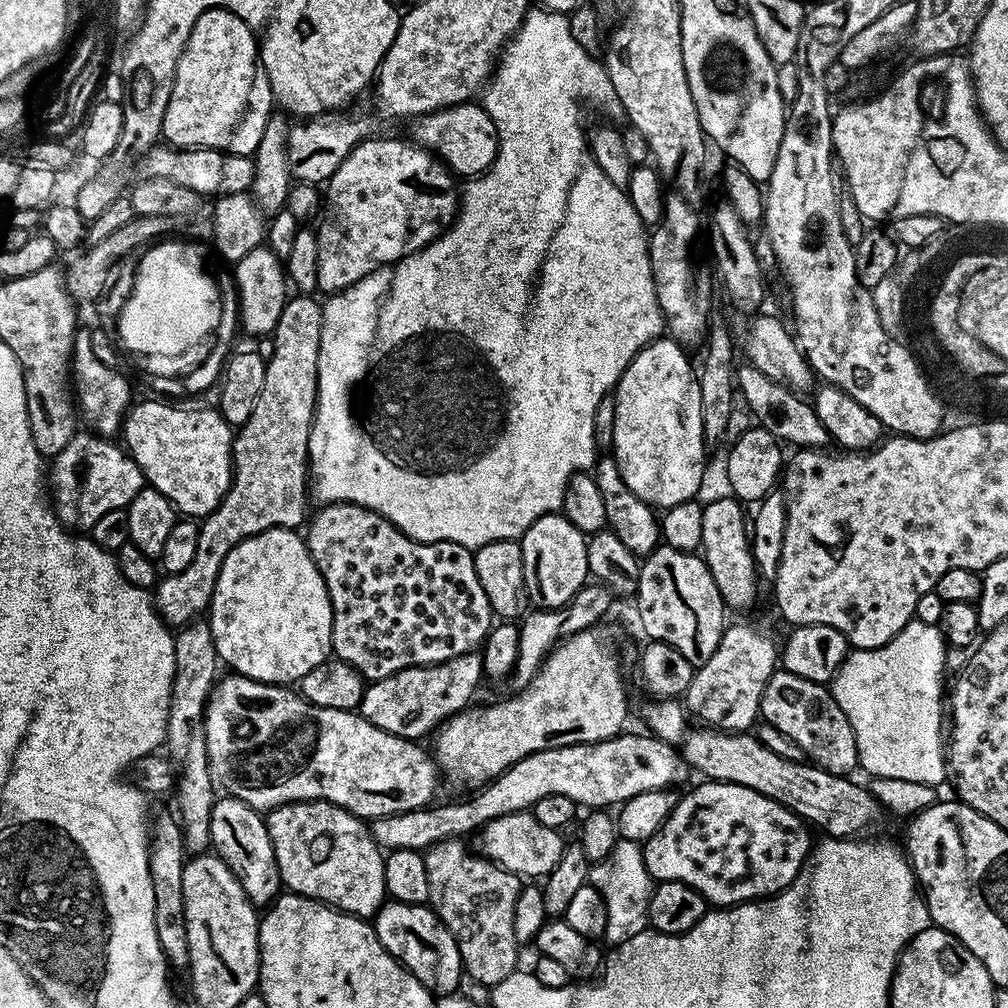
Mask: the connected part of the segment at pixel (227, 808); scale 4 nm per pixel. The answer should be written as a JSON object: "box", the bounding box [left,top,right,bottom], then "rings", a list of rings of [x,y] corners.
{"box":[210,795,282,910],"rings":[[[221,795],[212,805],[210,838],[212,839],[211,851],[219,856],[222,862],[226,862],[234,878],[238,878],[252,907],[264,910],[269,904],[273,904],[277,896],[281,895],[282,881],[265,817],[236,796]]]}

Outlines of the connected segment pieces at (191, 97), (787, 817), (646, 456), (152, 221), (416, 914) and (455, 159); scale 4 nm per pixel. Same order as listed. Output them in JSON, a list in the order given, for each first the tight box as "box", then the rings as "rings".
[{"box":[163,8,274,157],"rings":[[[211,8],[203,12],[194,22],[194,30],[190,30],[186,46],[182,50],[178,62],[174,65],[174,71],[176,74],[174,90],[170,94],[170,106],[166,106],[163,139],[175,149],[214,148],[221,150],[221,152],[251,157],[256,151],[258,142],[262,142],[262,130],[266,130],[268,117],[274,112],[274,101],[268,75],[264,73],[264,68],[260,64],[256,35],[248,29],[246,22],[242,22],[242,18],[238,18],[233,12],[225,8]]]},{"box":[643,780,814,906],"rings":[[[720,780],[700,782],[697,788],[681,795],[676,809],[668,821],[650,839],[643,841],[644,861],[653,881],[681,880],[698,890],[712,906],[731,906],[749,900],[759,900],[776,895],[789,888],[794,878],[804,869],[804,863],[814,847],[809,825],[786,806],[750,790],[750,786],[724,784]]]},{"box":[611,338,706,510],"rings":[[[661,338],[652,341],[651,344],[647,344],[647,346],[632,359],[630,366],[622,374],[620,383],[617,384],[614,389],[616,413],[614,414],[611,451],[614,453],[614,459],[618,466],[618,470],[622,474],[622,482],[626,482],[626,486],[630,486],[630,490],[634,490],[634,494],[638,494],[638,498],[642,498],[656,510],[667,510],[687,500],[697,499],[697,497],[701,495],[699,493],[700,483],[704,480],[704,452],[706,452],[706,445],[703,436],[700,381],[697,373],[695,371],[692,373],[692,364],[688,361],[688,356],[684,352],[687,351],[671,338]]]},{"box":[66,215,174,301],"rings":[[[136,215],[133,220],[126,222],[126,226],[121,226],[116,233],[110,234],[110,238],[104,238],[102,242],[92,244],[85,256],[78,257],[69,268],[66,268],[68,292],[72,295],[73,301],[99,301],[100,297],[108,291],[108,287],[116,280],[116,277],[120,275],[121,267],[127,261],[124,259],[131,252],[137,251],[136,253],[139,253],[145,246],[167,237],[169,235],[167,232],[171,228],[174,228],[174,221],[165,216]]]},{"box":[374,902,462,994],"rings":[[[386,902],[374,917],[377,938],[382,946],[404,965],[418,982],[426,985],[433,994],[455,993],[461,986],[462,965],[458,946],[446,930],[446,926],[437,918],[431,907],[423,904],[397,904]]]},{"box":[410,102,500,177],"rings":[[[469,102],[440,108],[437,112],[428,112],[424,116],[415,117],[410,127],[412,127],[411,143],[419,144],[420,147],[431,152],[449,172],[457,177],[482,176],[496,160],[496,151],[500,145],[498,130],[483,103]]]}]

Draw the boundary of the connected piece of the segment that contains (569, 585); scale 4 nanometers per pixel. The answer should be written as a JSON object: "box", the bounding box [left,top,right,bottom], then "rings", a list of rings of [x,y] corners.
{"box":[520,512,589,609],"rings":[[[560,512],[538,518],[520,537],[522,566],[526,566],[526,594],[537,609],[566,606],[589,579],[588,541]]]}

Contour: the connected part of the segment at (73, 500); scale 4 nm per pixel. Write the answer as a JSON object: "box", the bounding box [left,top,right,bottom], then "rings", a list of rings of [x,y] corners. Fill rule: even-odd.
{"box":[50,430,146,530],"rings":[[[88,430],[77,431],[62,454],[50,460],[50,500],[56,517],[69,530],[90,530],[102,514],[110,510],[127,509],[137,494],[146,487],[144,471],[132,460],[119,443],[93,434]]]}

